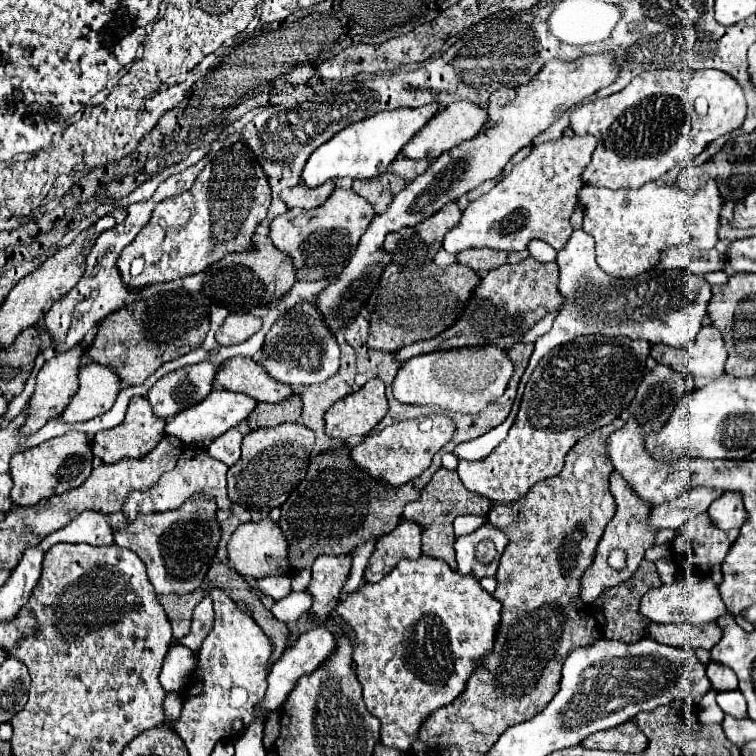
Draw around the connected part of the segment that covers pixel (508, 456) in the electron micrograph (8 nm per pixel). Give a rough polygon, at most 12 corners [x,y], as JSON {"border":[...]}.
{"border":[[579,337],[533,371],[507,439],[459,461],[491,505],[621,417],[651,343]]}

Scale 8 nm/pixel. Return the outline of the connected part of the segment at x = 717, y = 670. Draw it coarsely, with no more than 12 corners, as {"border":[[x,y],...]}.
{"border":[[711,661],[707,677],[715,691],[737,689],[737,677],[729,667]]}

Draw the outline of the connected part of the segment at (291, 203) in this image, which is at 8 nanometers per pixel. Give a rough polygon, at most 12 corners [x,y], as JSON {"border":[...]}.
{"border":[[335,183],[317,189],[297,185],[279,197],[287,209],[315,209],[327,201]]}

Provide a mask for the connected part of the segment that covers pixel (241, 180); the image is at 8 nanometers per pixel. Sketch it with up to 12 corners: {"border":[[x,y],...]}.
{"border":[[243,143],[161,201],[117,259],[127,289],[249,249],[271,187]]}

